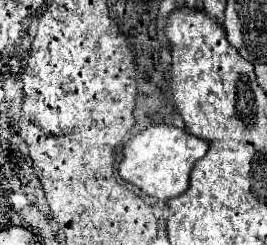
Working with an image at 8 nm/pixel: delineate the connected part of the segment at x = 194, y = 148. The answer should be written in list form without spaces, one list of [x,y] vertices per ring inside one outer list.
[[[156,124],[156,126],[150,126],[138,132],[128,142],[124,142],[122,160],[118,164],[118,176],[152,198],[168,200],[188,190],[190,170],[194,162],[202,158],[206,152],[208,152],[206,140],[186,134],[186,130],[182,128],[174,128],[168,124]]]

